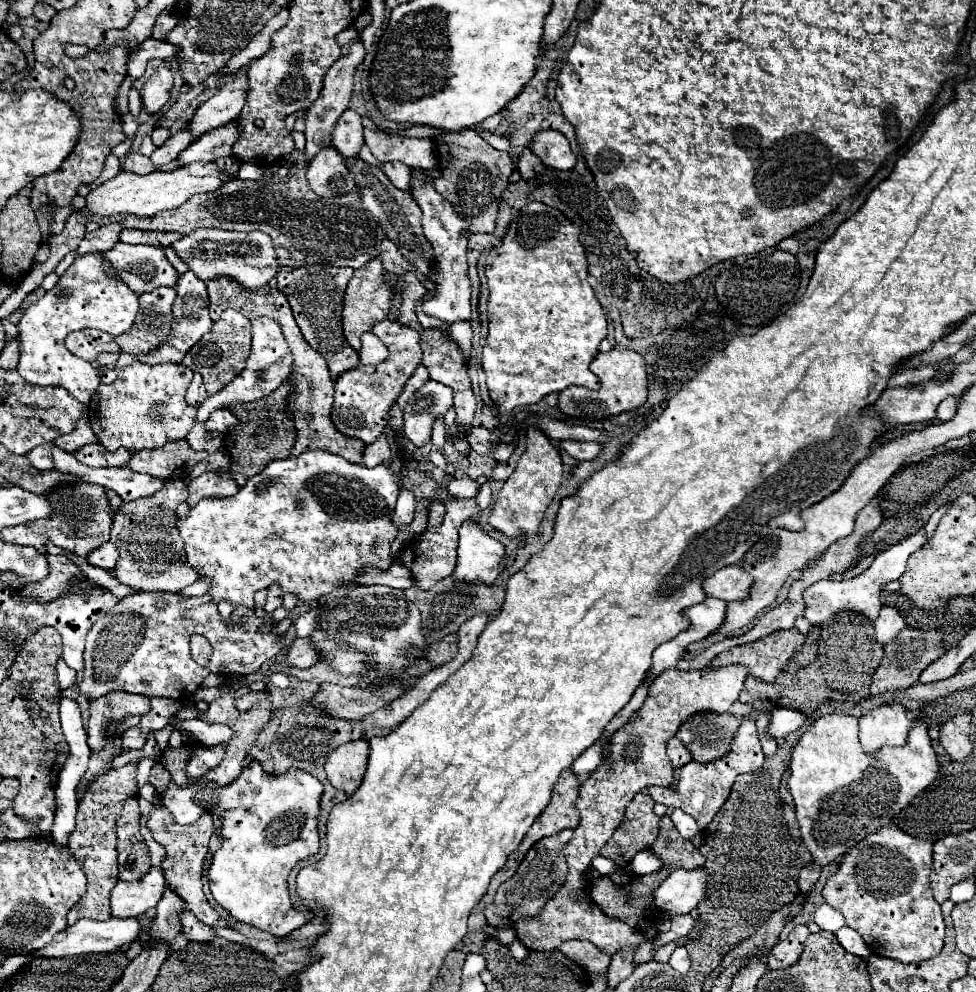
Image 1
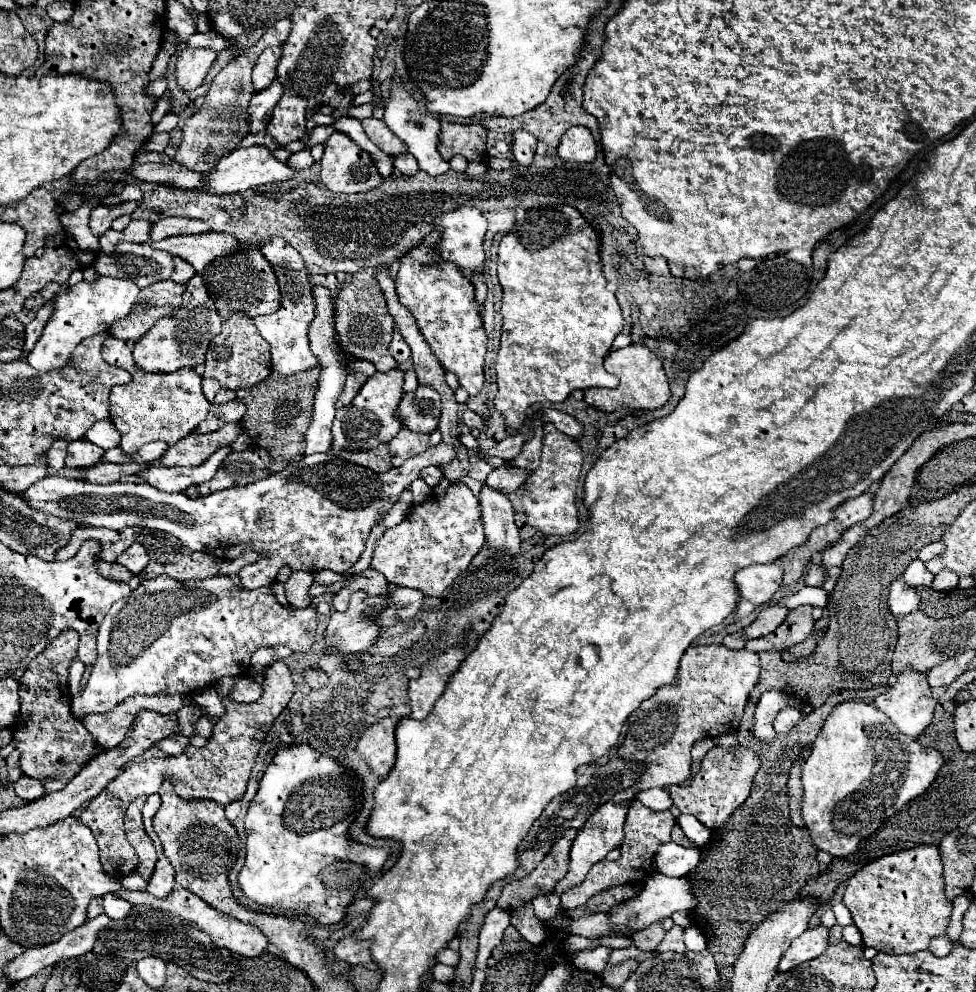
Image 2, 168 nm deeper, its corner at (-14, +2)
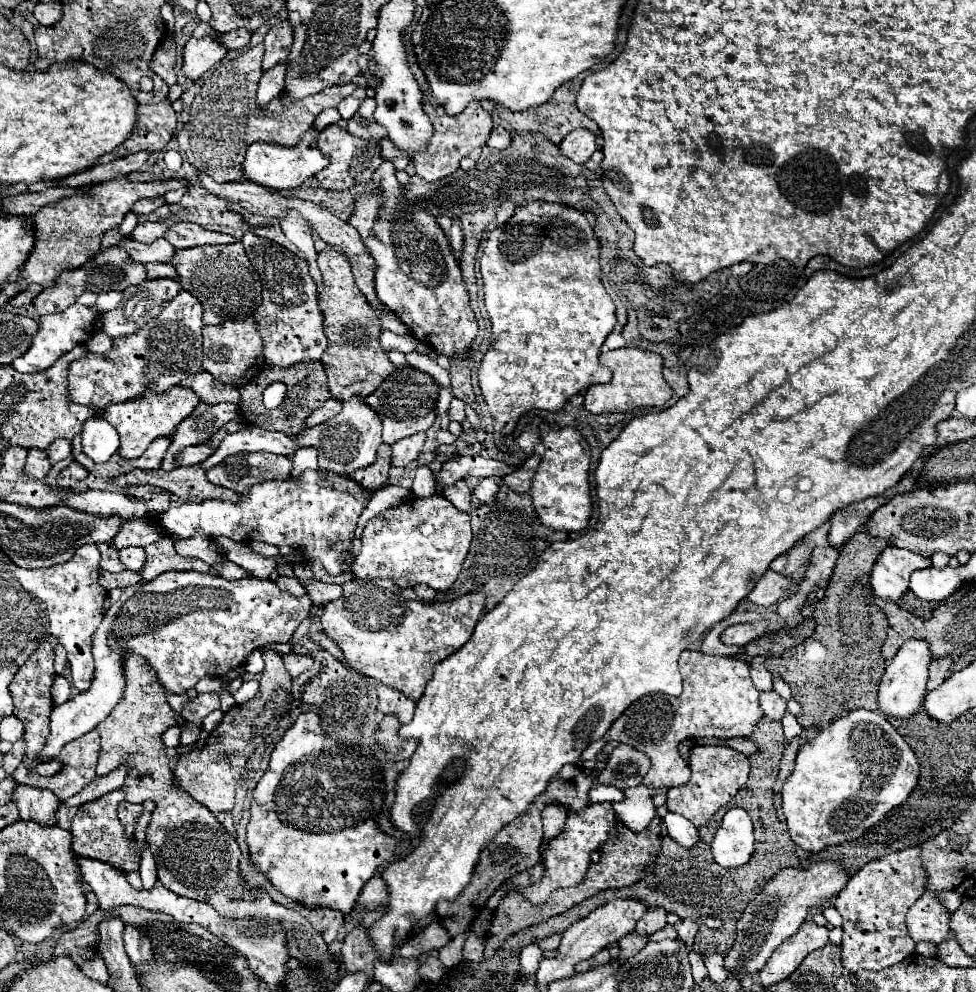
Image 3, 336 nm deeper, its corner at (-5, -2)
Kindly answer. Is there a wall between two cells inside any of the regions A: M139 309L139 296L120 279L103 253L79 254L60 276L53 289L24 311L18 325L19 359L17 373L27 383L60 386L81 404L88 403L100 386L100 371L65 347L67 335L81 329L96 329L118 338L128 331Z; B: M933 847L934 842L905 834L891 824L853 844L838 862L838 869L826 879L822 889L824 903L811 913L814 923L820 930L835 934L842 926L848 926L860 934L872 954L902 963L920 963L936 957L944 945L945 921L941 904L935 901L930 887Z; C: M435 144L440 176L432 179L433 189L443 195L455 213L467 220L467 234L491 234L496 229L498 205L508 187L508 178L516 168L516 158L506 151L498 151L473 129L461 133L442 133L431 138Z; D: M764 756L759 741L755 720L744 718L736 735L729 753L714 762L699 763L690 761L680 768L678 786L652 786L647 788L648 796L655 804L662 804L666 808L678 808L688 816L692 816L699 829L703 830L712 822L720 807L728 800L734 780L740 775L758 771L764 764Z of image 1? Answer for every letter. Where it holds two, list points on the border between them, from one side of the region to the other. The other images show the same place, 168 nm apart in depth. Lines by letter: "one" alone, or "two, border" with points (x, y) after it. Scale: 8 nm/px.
A: one
B: two, border (824, 902), (833, 907), (843, 917), (845, 925)
C: one
D: one

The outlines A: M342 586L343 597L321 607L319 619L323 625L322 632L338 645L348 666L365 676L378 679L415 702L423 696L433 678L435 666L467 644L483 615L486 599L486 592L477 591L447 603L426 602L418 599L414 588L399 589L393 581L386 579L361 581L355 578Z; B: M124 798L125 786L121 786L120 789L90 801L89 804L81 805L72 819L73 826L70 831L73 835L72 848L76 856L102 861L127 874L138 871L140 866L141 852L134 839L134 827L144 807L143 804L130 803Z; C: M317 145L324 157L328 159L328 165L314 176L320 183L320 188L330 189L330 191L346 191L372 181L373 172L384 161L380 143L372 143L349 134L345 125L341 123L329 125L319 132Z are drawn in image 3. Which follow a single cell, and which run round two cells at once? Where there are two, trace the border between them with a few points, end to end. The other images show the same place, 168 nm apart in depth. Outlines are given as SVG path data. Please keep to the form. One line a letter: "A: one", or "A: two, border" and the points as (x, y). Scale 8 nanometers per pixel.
A: one
B: two, border (124, 800), (117, 806), (117, 818), (123, 828), (123, 834), (129, 839), (133, 839)
C: one

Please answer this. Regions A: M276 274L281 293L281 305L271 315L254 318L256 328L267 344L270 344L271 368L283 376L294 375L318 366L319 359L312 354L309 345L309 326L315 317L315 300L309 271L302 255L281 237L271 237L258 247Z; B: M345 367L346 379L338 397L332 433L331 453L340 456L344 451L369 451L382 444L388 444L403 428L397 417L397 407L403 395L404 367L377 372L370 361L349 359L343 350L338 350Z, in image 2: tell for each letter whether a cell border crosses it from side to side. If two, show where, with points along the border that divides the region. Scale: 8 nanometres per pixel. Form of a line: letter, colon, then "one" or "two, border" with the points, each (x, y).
A: one
B: two, border (376, 372), (361, 386), (346, 406), (337, 409)

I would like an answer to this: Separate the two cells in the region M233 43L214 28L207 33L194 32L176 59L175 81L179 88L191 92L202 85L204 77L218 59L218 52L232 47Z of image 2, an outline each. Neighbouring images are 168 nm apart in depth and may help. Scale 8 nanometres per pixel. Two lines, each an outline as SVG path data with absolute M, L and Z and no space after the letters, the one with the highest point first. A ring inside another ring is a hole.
M211 28L207 33L194 32L191 38L188 38L187 46L190 48L210 48L216 52L232 47L233 40L220 35L216 29Z
M186 46L176 59L175 81L185 92L194 91L202 85L204 77L218 59L218 52L210 48L190 48Z

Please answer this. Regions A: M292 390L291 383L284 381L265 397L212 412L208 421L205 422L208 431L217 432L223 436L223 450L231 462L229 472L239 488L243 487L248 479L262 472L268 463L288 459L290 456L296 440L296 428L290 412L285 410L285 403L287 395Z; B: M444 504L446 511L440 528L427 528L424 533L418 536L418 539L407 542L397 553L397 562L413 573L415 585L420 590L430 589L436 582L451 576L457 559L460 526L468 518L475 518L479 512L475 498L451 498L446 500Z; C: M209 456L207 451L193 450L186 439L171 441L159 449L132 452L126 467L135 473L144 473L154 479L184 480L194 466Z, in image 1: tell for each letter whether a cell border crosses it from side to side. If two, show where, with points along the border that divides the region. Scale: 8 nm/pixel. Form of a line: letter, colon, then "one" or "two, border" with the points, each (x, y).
A: two, border (228, 409), (238, 419), (239, 423), (232, 430), (228, 430), (222, 435)
B: one
C: one

